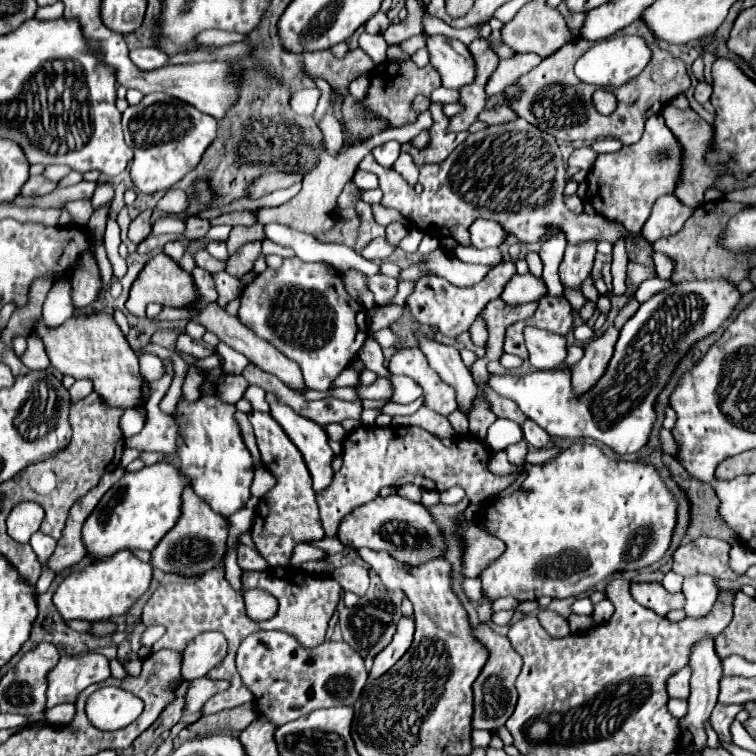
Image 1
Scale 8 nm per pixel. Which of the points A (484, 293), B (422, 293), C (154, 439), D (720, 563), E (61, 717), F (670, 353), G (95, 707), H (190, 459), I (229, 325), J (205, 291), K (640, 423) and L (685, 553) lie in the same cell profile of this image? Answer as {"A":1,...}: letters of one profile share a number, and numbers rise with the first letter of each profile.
{"A":1,"B":1,"C":2,"D":3,"E":4,"F":5,"G":6,"H":7,"I":8,"J":9,"K":5,"L":3}

